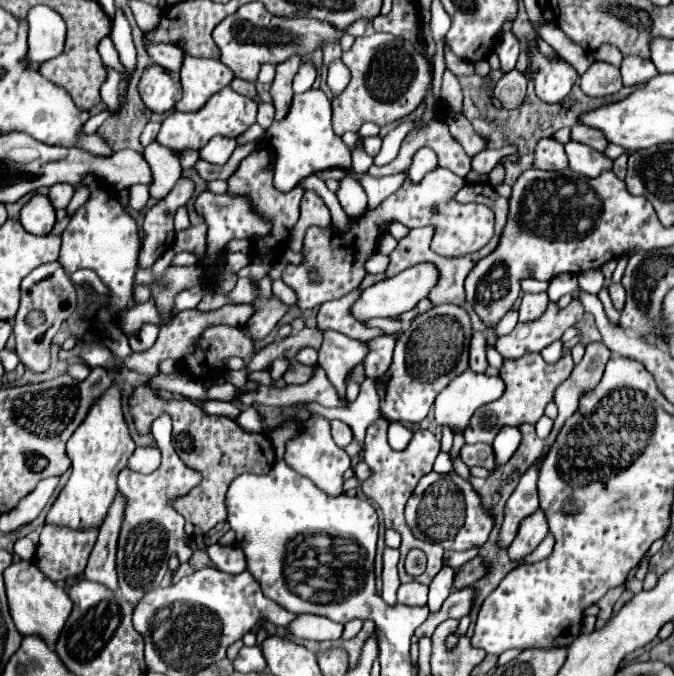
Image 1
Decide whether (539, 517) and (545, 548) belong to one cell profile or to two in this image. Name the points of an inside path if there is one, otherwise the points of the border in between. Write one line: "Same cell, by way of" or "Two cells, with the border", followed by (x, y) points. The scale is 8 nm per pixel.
Two cells, with the border (522, 563), (523, 558), (537, 548), (545, 539), (545, 536), (550, 533)

